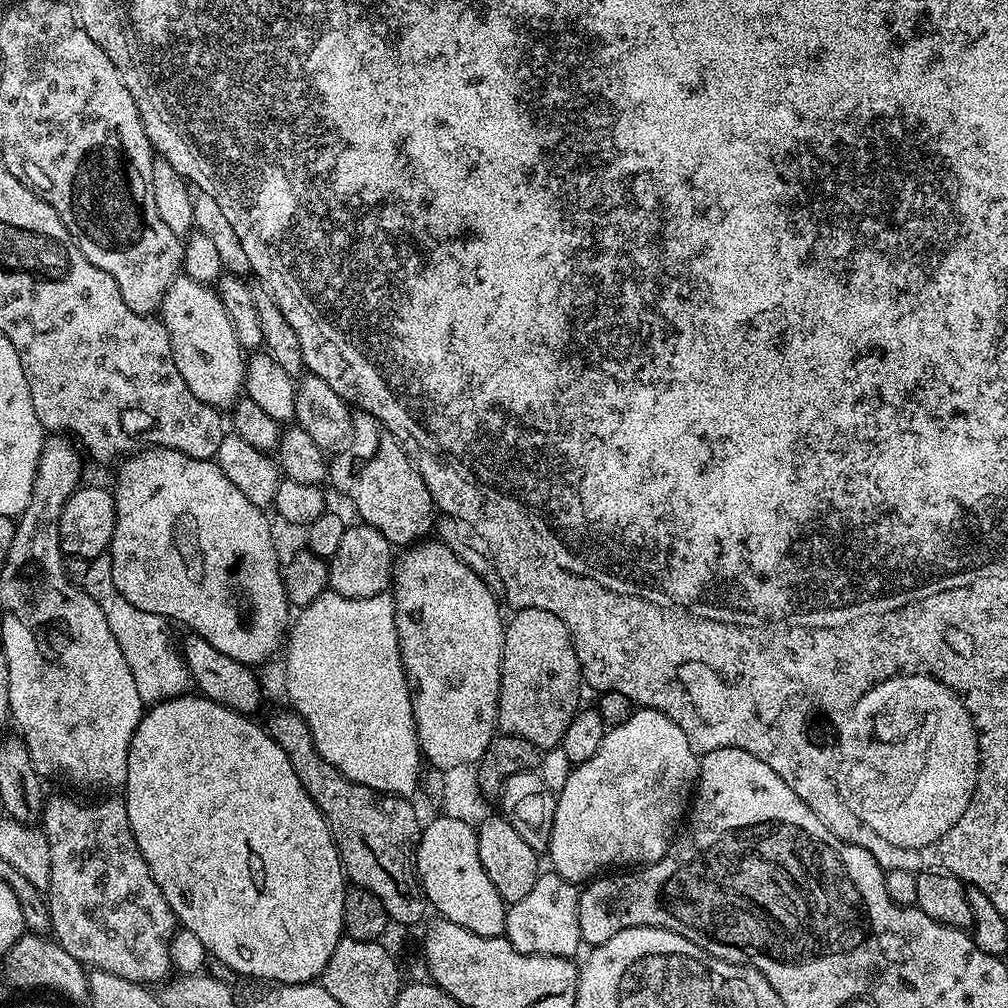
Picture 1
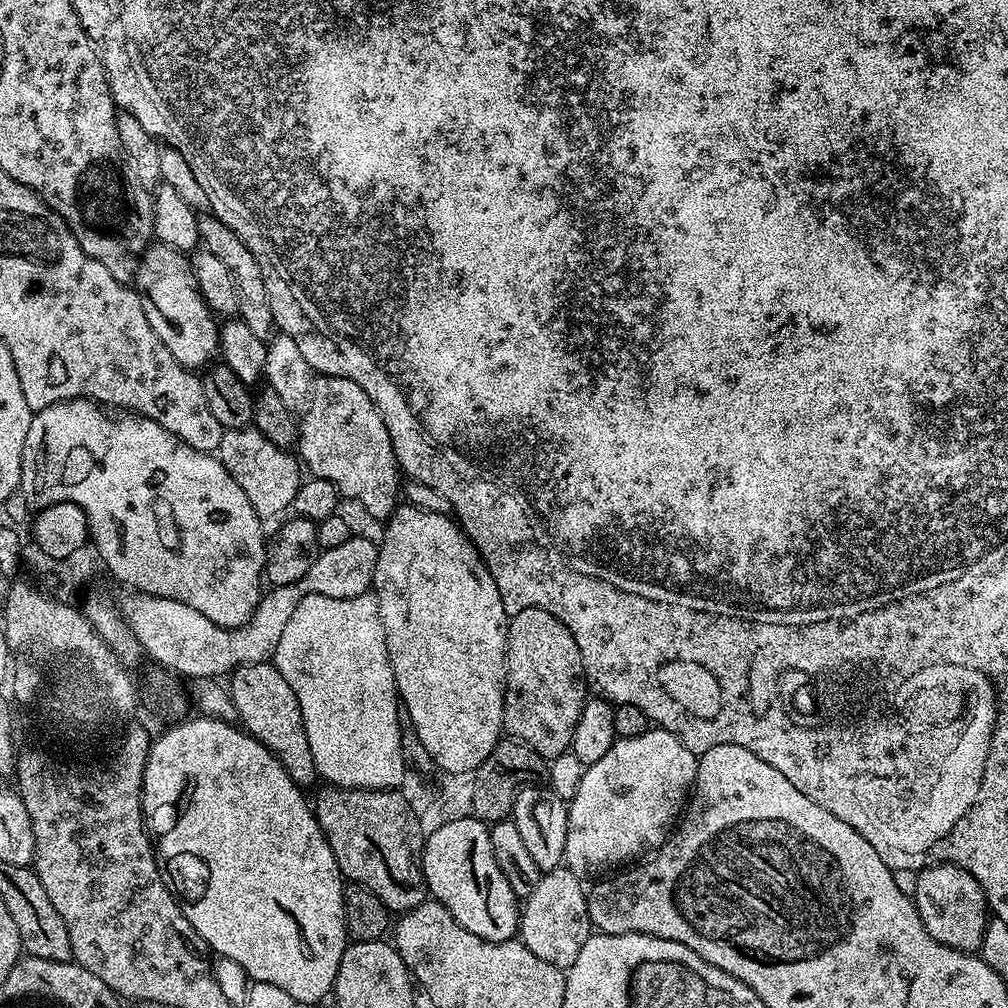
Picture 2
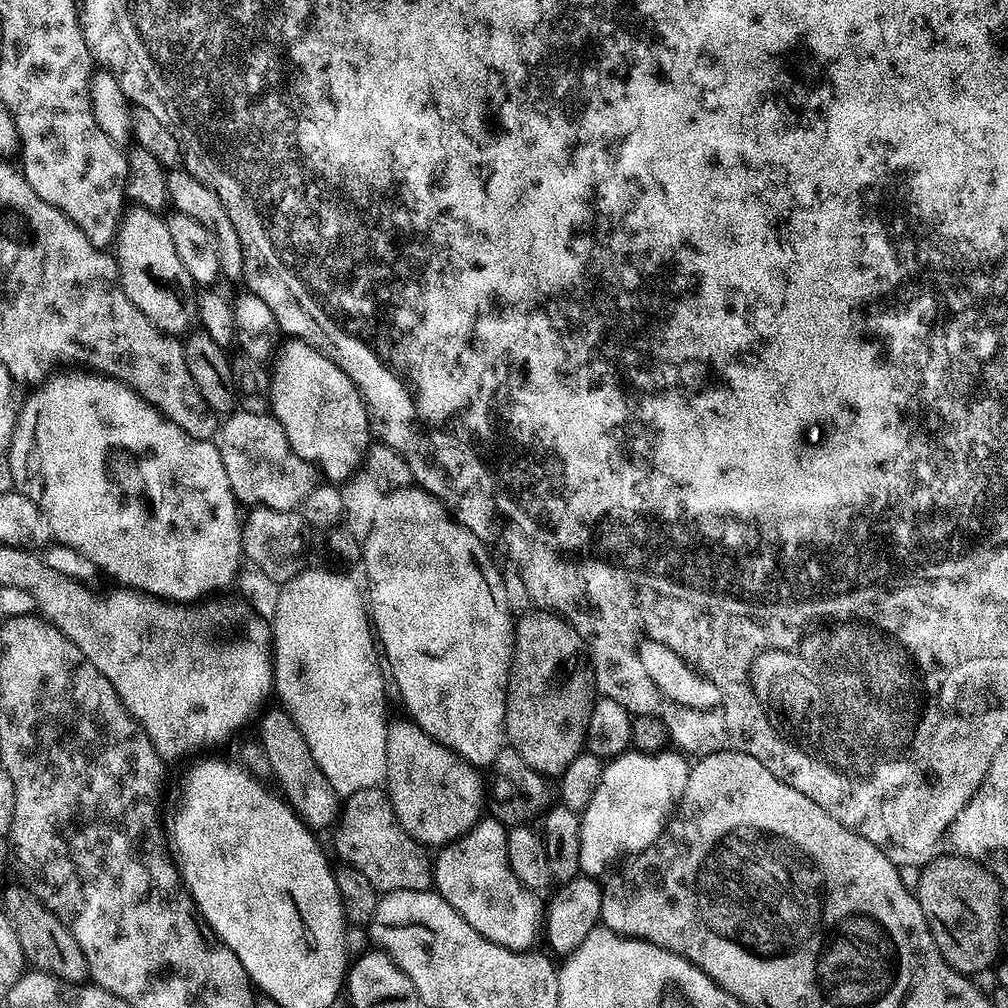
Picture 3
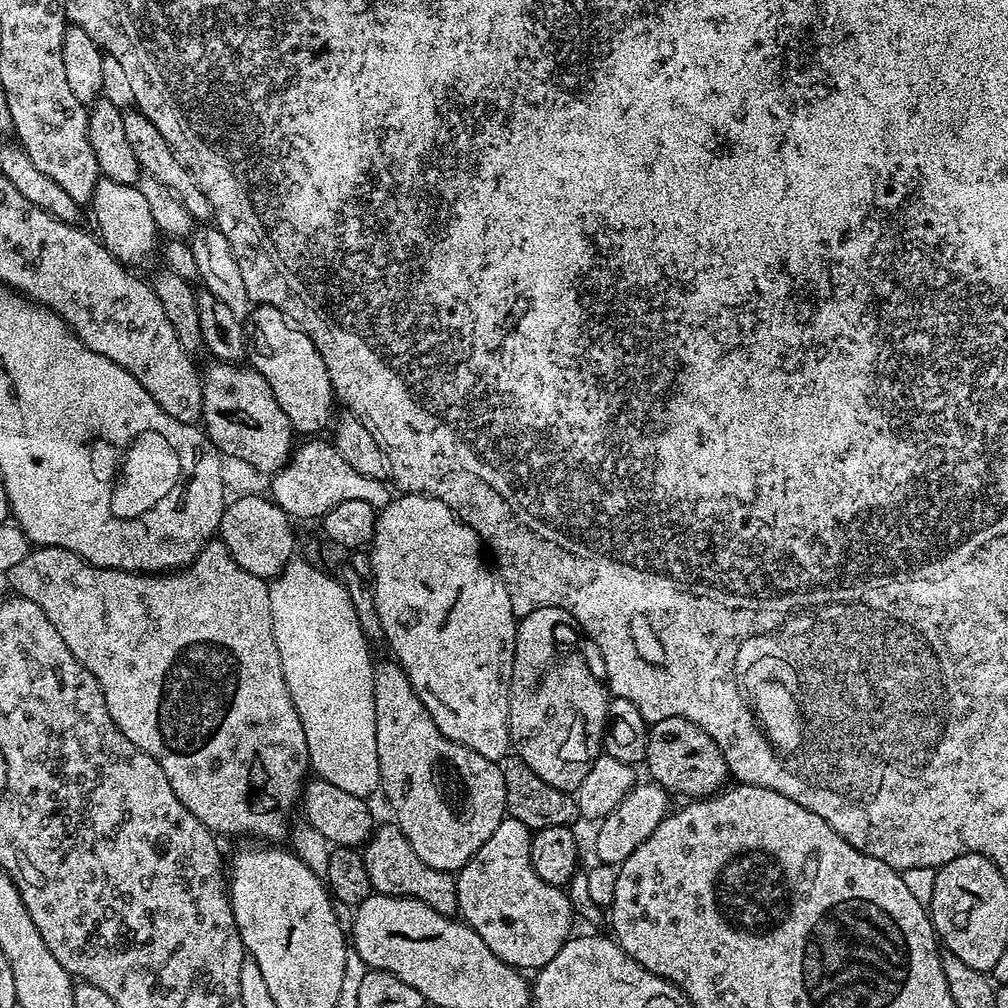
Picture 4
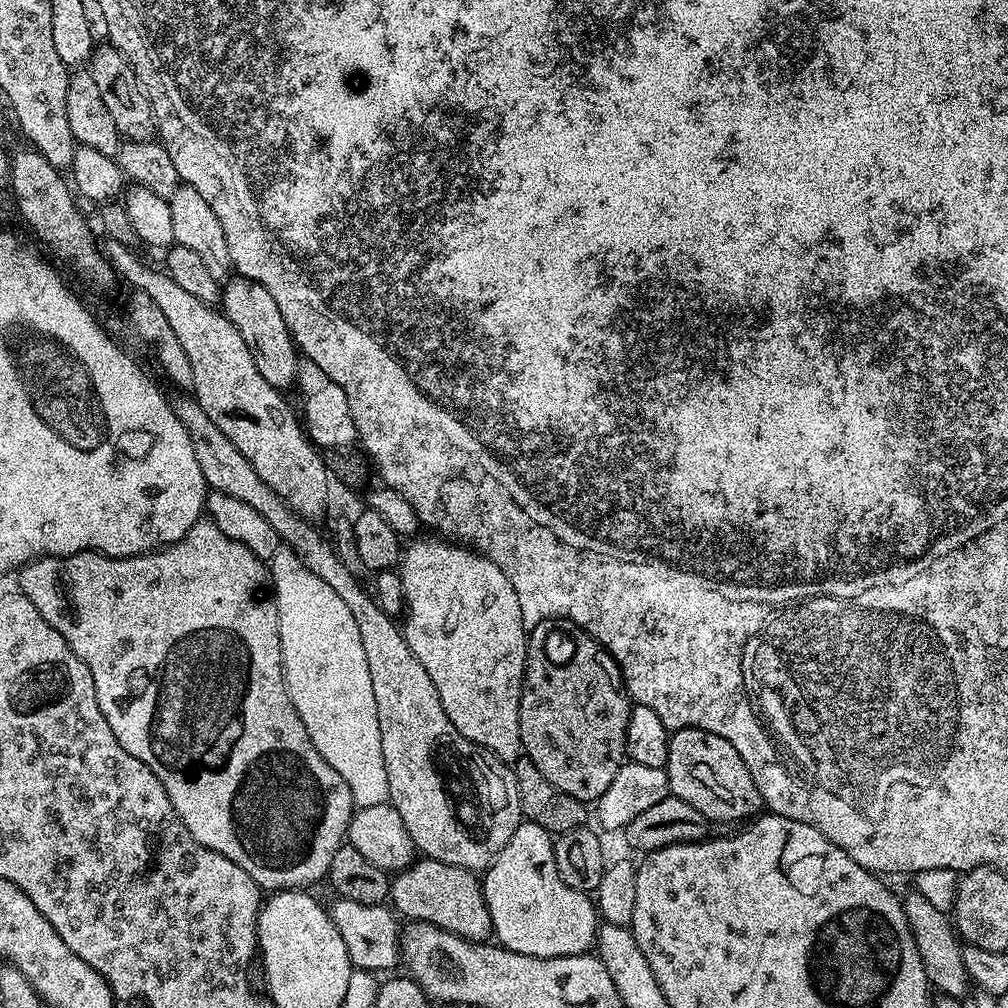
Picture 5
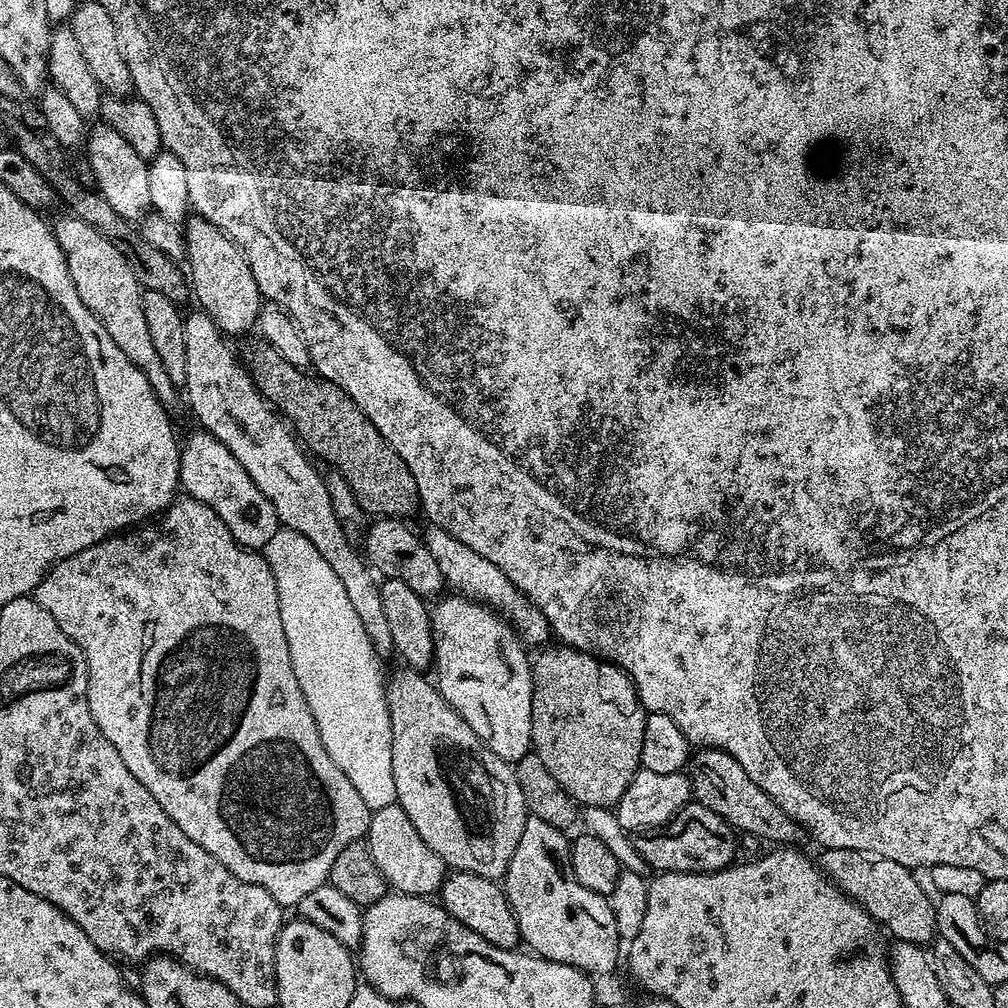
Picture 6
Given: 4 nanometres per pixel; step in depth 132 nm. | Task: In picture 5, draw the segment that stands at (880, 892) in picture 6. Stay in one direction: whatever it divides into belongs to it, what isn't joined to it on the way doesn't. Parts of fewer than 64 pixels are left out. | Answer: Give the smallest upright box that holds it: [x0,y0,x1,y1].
[902,891,970,998]

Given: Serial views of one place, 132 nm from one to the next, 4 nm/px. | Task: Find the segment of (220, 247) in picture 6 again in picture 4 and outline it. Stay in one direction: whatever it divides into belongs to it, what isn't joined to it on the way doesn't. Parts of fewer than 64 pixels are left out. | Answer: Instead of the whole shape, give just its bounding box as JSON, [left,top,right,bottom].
[248,304,334,434]

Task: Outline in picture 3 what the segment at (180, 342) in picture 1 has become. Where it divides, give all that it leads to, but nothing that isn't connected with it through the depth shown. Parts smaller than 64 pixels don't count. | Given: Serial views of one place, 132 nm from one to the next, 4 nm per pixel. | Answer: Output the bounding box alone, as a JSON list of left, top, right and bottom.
[114,206,196,334]

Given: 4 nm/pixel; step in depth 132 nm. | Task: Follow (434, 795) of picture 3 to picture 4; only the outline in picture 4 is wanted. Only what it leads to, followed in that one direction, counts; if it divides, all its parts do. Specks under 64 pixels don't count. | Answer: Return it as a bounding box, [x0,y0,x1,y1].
[372,658,506,872]

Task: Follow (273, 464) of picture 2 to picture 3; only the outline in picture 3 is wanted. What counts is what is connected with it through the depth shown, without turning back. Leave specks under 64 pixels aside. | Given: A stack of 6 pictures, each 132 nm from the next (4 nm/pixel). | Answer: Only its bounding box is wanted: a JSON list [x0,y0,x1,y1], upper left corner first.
[214,410,318,512]

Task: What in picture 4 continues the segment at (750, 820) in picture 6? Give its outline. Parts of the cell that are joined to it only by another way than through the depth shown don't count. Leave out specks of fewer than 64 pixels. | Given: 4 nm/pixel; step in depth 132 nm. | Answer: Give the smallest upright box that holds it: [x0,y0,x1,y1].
[643,718,730,797]

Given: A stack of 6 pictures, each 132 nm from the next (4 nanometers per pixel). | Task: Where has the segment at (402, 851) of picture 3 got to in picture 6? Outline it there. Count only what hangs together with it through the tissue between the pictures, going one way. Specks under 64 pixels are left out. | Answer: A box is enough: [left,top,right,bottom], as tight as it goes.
[438,871,521,949]

